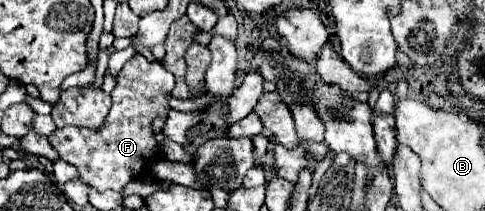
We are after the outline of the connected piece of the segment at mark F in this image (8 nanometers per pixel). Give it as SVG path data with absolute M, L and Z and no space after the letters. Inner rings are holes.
M136 54L118 74L118 84L112 90L112 108L104 126L96 130L64 126L54 130L48 140L62 160L78 168L78 178L84 184L98 192L116 190L122 194L128 182L136 180L140 172L150 172L162 158L160 144L154 138L152 120L168 116L168 96L172 88L174 76L160 62L150 62L142 54Z

